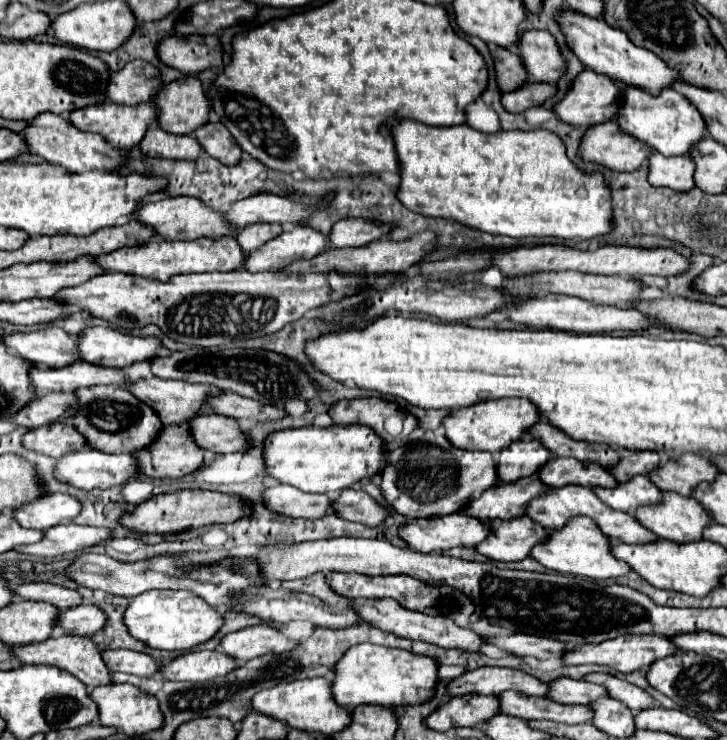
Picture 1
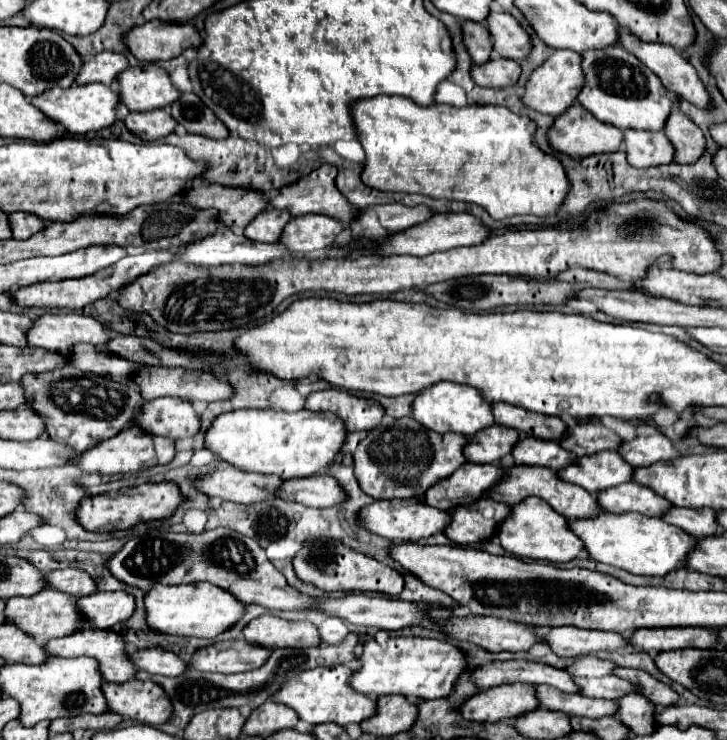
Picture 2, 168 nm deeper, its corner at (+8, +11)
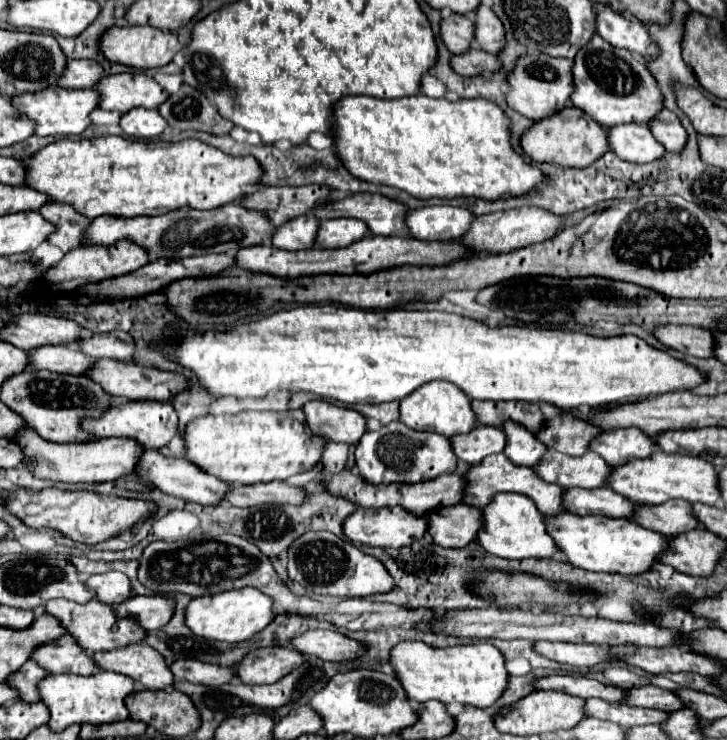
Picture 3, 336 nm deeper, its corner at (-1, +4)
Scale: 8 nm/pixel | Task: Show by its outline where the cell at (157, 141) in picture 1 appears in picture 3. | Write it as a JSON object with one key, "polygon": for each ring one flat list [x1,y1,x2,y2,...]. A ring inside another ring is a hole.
{"polygon":[[134,108,120,118,120,128,130,138,154,138,166,128,166,120,156,110]]}

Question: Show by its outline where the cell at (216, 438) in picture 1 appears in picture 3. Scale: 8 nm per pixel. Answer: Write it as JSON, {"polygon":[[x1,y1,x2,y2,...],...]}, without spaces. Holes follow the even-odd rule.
{"polygon":[[150,400,124,402,118,406,110,406,98,420,90,418,82,422,82,428,94,438,124,436,124,438,136,440,142,448,154,448,154,450,164,448,172,440,172,436,176,434,176,426,178,426,178,416,174,408,168,402,150,402]]}

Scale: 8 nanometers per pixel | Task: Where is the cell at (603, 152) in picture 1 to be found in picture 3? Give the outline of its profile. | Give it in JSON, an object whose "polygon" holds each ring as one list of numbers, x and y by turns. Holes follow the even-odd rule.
{"polygon":[[566,106,548,118,534,122,524,130,520,146,534,162,550,162,564,168,590,166,594,160,598,160,598,156,610,150,606,144,606,130,576,106]]}

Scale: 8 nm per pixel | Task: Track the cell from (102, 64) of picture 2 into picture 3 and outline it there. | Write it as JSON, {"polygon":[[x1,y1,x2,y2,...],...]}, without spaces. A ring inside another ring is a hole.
{"polygon":[[68,60,56,84,60,88,94,88,102,76,104,70,94,60]]}

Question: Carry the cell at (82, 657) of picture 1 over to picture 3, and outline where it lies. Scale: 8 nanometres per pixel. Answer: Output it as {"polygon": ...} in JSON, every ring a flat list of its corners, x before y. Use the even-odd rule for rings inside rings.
{"polygon":[[130,644,110,652,96,652,102,670,112,670,136,680,140,690,166,690,174,686,174,674,160,652,148,644]]}

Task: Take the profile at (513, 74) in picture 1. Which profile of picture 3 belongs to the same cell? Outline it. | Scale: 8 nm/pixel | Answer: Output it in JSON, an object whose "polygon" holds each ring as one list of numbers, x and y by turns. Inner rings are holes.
{"polygon":[[450,14,440,22,440,38,452,54,462,52,474,40,474,22,464,14]]}

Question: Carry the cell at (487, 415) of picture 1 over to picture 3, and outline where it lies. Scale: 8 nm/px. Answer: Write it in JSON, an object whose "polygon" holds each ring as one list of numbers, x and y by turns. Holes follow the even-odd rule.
{"polygon":[[438,380,438,382,428,382,420,388,416,388,412,394,400,400,400,422,406,424,412,430,424,430,424,432,438,432,446,438,454,434,464,434,470,432,476,424,474,412,470,408,470,398,454,384]]}

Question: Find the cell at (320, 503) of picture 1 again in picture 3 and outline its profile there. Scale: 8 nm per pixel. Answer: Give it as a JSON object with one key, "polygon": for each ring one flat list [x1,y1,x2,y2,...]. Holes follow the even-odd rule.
{"polygon":[[144,450,138,458,134,474,138,478,146,478,152,486,162,490,164,494,182,498,186,502,198,502,202,506,218,506,222,502,222,494,226,494,226,490,230,488,230,484,218,480,216,476,210,476,210,474,198,470,194,464,188,464,188,460,168,458,158,450]]}

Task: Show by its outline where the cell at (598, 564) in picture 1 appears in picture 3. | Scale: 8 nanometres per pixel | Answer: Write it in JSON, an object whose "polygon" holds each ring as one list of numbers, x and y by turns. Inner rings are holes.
{"polygon":[[502,492,496,494,490,504,486,504,482,510,482,528,476,534,478,544,500,558,552,558,558,548,554,544,554,540,548,536,546,526,542,524,542,514,538,512,536,504,522,496,522,494,510,494,510,492]]}

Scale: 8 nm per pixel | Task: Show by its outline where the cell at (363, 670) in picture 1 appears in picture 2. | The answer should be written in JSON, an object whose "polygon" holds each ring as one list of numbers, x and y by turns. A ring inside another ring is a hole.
{"polygon":[[393,637,387,643,377,643,369,639,363,643,363,653,359,655,361,667,351,675,349,685,367,697,379,695,413,695,417,699,437,699,449,695,455,679,467,669,463,653,439,639,421,637]]}

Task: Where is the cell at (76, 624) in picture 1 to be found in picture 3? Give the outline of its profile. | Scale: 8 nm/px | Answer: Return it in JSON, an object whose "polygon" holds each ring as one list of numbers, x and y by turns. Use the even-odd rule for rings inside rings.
{"polygon":[[134,596,126,604,118,604,118,616,134,616,146,630,158,630,166,626,174,614,176,600,172,596]]}

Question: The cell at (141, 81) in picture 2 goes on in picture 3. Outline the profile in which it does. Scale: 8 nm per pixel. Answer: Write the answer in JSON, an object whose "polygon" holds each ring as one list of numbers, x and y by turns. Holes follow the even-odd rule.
{"polygon":[[112,74,98,80,98,94,100,102,98,108,102,110,116,110,128,112,132,108,158,108,162,100,166,100,168,92,146,74]]}

